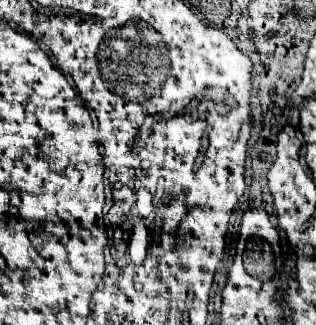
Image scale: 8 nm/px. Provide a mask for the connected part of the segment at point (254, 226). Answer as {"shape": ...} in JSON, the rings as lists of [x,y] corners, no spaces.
{"shape":[[[247,209],[243,213],[243,221],[241,221],[241,229],[239,229],[239,243],[247,245],[249,237],[279,237],[277,229],[271,225],[271,219],[267,215],[265,209]]]}

